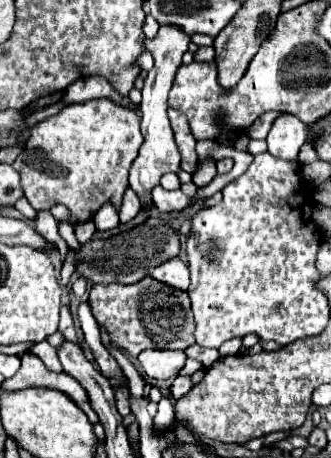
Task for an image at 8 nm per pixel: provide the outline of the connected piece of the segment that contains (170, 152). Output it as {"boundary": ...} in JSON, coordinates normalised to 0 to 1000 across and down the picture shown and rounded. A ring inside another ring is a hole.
{"boundary":[[[532,55],[483,59],[483,68],[477,68],[477,76],[465,85],[441,85],[435,92],[438,107],[453,111],[459,124],[465,124],[465,146],[459,146],[459,155],[435,172],[429,225],[423,225],[435,312],[429,312],[423,338],[399,356],[387,382],[390,408],[399,408],[411,417],[411,426],[423,430],[429,452],[459,452],[453,417],[459,417],[459,408],[477,404],[477,395],[483,395],[483,386],[495,378],[538,378],[544,373],[550,338],[544,338],[544,330],[538,330],[538,321],[526,312],[520,282],[514,282],[514,269],[508,269],[502,207],[514,199],[514,177],[526,172],[532,151],[550,142],[550,120],[562,116],[568,94],[574,94],[574,81],[550,63],[538,63]]]}

